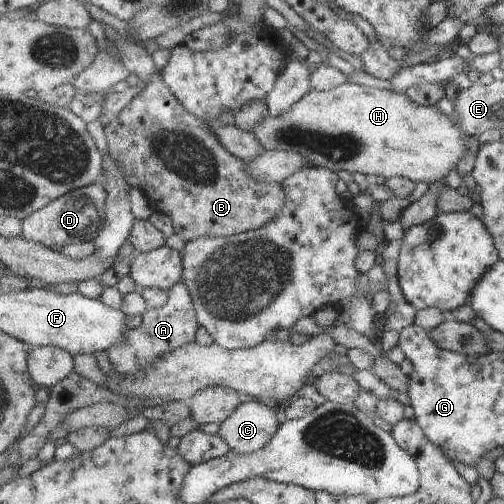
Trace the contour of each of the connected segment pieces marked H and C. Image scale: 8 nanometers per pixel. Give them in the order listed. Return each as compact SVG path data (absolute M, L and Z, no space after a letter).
M345 82L336 86L331 90L318 90L312 87L297 104L283 116L273 116L269 114L262 122L254 126L253 133L257 136L260 144L272 151L287 151L299 152L305 160L313 162L315 167L325 167L332 170L334 173L346 170L348 173L359 172L361 174L373 177L375 175L384 176L386 179L391 177L405 177L409 180L418 182L426 182L427 185L435 184L436 182L443 183L444 178L451 172L453 168L457 168L459 162L463 160L463 156L467 156L467 151L471 152L471 144L467 144L467 135L457 126L452 124L451 117L440 112L434 105L426 106L417 104L406 93L396 93L393 90L379 89L364 85Z
M246 402L219 426L217 434L238 453L249 454L265 448L279 430L277 410L261 404Z

